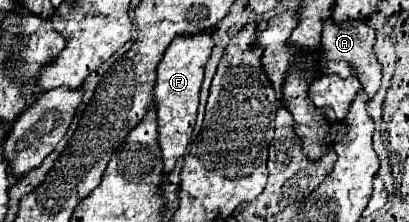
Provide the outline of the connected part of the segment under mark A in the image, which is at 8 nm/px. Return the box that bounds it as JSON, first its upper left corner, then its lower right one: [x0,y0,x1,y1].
[316,18,380,98]

